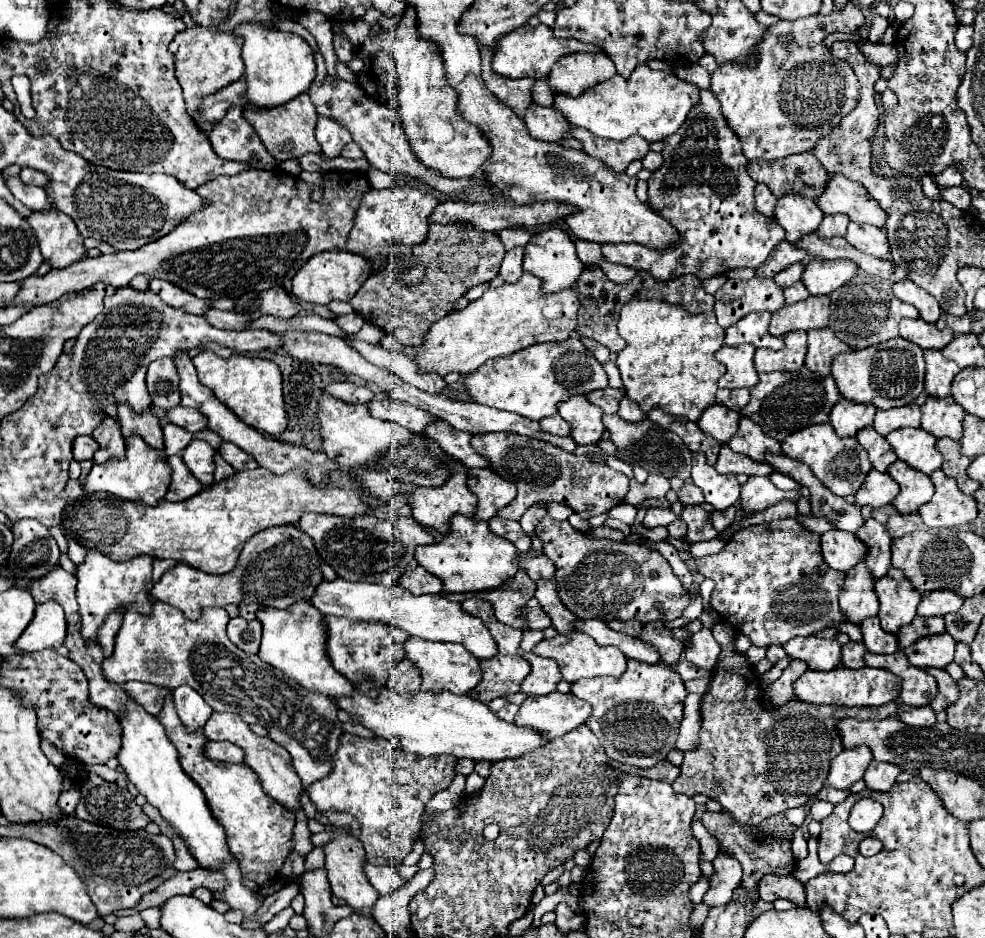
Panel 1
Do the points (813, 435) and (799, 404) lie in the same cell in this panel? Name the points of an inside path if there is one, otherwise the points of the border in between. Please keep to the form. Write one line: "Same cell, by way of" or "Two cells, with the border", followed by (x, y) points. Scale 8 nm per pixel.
Two cells, with the border (781, 443), (788, 436), (791, 436), (794, 432), (799, 432), (802, 428), (807, 428), (808, 426), (814, 424), (829, 423)

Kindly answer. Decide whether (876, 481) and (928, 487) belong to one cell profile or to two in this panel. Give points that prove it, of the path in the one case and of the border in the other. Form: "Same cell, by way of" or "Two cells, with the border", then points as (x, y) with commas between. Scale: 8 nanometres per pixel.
Two cells, with the border (886, 472), (898, 483), (898, 486), (900, 487), (899, 494), (896, 496), (893, 505)

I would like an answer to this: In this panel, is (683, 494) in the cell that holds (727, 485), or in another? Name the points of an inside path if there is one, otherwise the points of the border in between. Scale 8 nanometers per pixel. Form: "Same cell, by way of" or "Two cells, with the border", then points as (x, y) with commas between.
Two cells, with the border (690, 480), (704, 493), (705, 501)

